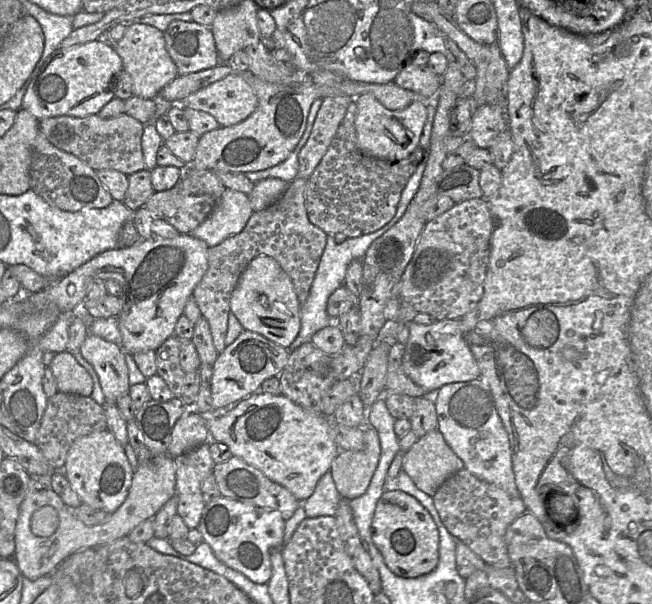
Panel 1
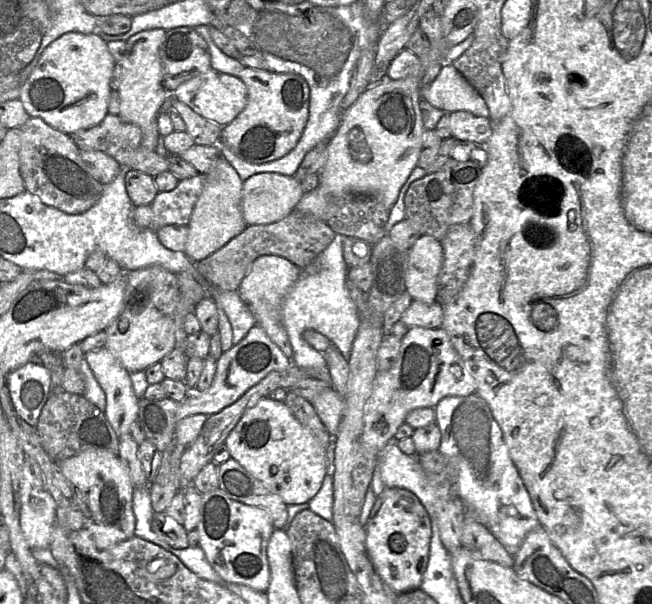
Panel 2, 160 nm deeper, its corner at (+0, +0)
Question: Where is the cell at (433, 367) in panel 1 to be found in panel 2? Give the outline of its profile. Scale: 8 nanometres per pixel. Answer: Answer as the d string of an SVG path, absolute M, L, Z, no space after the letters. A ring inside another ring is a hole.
M414 326L414 327L410 327L408 332L405 334L405 336L402 338L401 340L401 348L400 348L400 353L398 355L398 359L396 361L396 363L389 369L386 371L378 371L377 375L375 377L374 383L373 383L373 390L372 390L372 394L370 396L370 398L368 399L368 401L365 404L364 407L364 431L361 437L361 445L364 448L364 455L368 458L368 459L377 459L377 464L378 464L378 459L381 455L381 453L383 452L383 450L386 448L386 446L389 444L389 442L392 442L393 439L395 439L395 434L398 430L398 428L405 423L406 420L406 416L408 415L408 413L416 408L435 408L437 406L437 404L445 397L449 397L449 396L469 396L473 393L476 393L476 380L474 379L472 373L470 372L469 368L467 367L466 363L464 362L464 360L462 359L462 357L458 354L458 352L456 351L456 349L454 348L450 337L448 336L447 332L442 329L442 328L436 328L436 329L428 329L428 328L423 328L423 327L418 327L418 326Z

